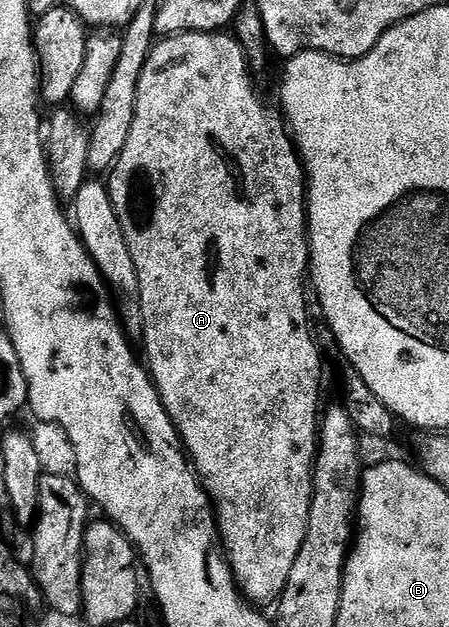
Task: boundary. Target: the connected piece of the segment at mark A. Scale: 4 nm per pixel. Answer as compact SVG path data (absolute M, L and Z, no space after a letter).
M188 31L155 42L140 77L132 133L128 133L128 145L124 145L124 153L119 157L118 164L109 172L108 186L112 205L120 217L132 261L138 270L144 317L141 338L146 339L148 370L158 388L164 409L174 422L180 442L192 460L192 466L206 494L210 496L214 517L218 521L218 537L222 540L222 549L226 552L234 581L251 603L263 605L270 602L273 604L282 598L288 585L288 576L292 574L292 565L296 565L296 553L300 553L300 545L308 533L310 506L314 496L314 461L318 457L320 438L318 386L322 383L324 359L318 350L312 327L310 331L310 315L306 312L308 287L304 276L310 266L306 168L302 166L302 159L298 156L298 149L294 146L283 116L275 108L274 112L262 104L250 75L252 68L246 51L233 34Z

